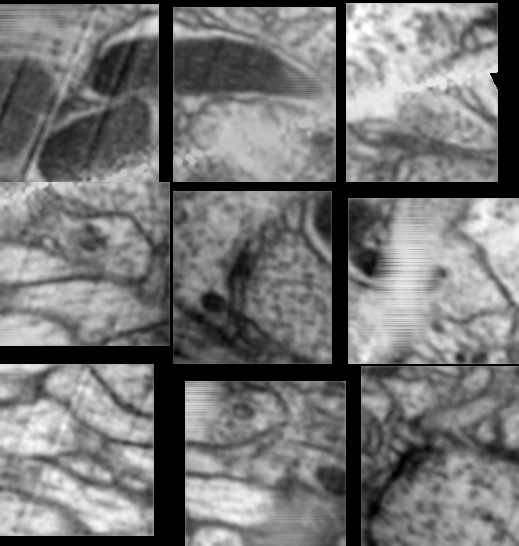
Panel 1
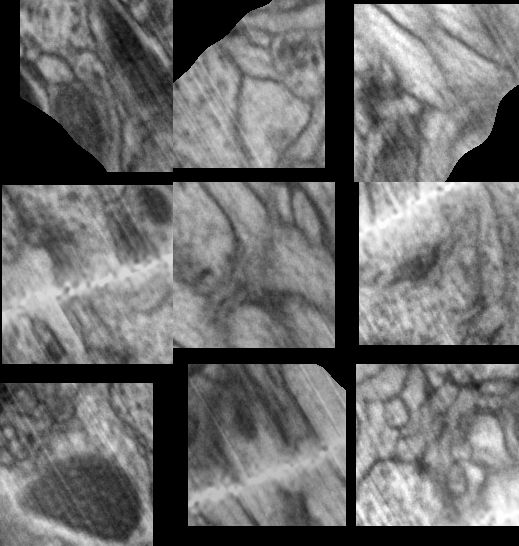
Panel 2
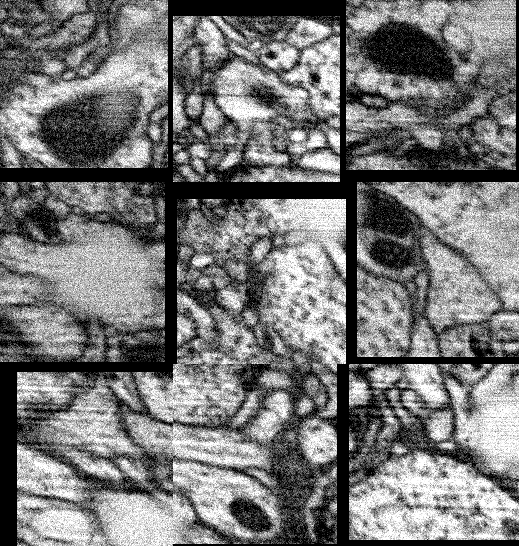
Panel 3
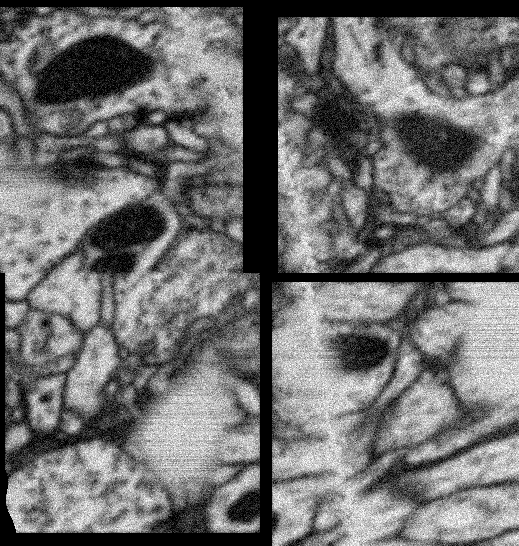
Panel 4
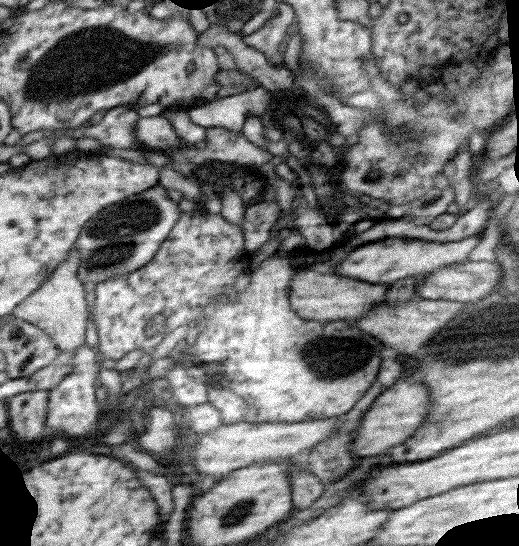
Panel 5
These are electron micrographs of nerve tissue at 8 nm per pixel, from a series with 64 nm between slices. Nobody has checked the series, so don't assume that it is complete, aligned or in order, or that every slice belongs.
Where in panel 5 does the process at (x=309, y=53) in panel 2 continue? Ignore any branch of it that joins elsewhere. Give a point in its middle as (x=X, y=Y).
(x=30, y=350)

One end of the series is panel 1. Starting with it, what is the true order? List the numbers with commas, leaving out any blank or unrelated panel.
1, 2, 3, 4, 5

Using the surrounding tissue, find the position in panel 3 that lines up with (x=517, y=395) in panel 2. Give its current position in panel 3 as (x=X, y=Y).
(x=318, y=493)

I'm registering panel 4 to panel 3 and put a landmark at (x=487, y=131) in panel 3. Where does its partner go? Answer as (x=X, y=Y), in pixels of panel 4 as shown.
(x=8, y=146)

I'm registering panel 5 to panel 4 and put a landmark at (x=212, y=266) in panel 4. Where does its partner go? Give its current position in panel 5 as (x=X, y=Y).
(x=212, y=254)

